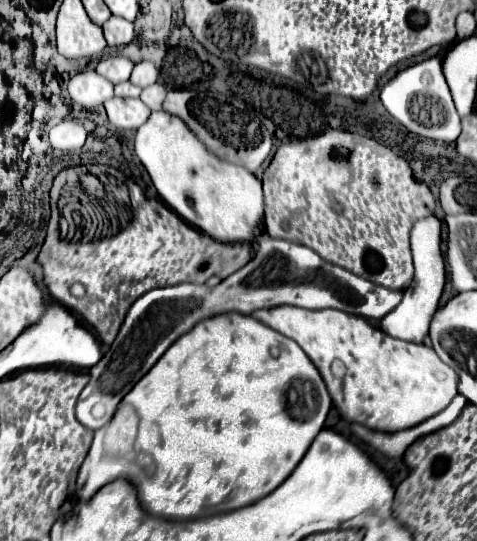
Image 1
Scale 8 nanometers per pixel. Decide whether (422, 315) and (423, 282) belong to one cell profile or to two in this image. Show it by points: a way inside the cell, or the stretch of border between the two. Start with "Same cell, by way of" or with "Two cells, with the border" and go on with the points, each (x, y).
Same cell, by way of (428, 299)

